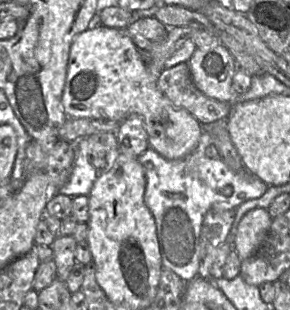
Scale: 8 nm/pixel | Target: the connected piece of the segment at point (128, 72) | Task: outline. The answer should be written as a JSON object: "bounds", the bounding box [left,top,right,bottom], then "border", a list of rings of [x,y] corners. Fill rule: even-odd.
{"bounds":[62,26,203,160],"border":[[[98,26],[77,35],[70,47],[62,105],[68,118],[91,118],[124,121],[132,114],[140,116],[148,134],[149,147],[168,160],[182,159],[195,151],[203,133],[203,125],[191,113],[175,107],[158,89],[148,73],[126,30]]]}

